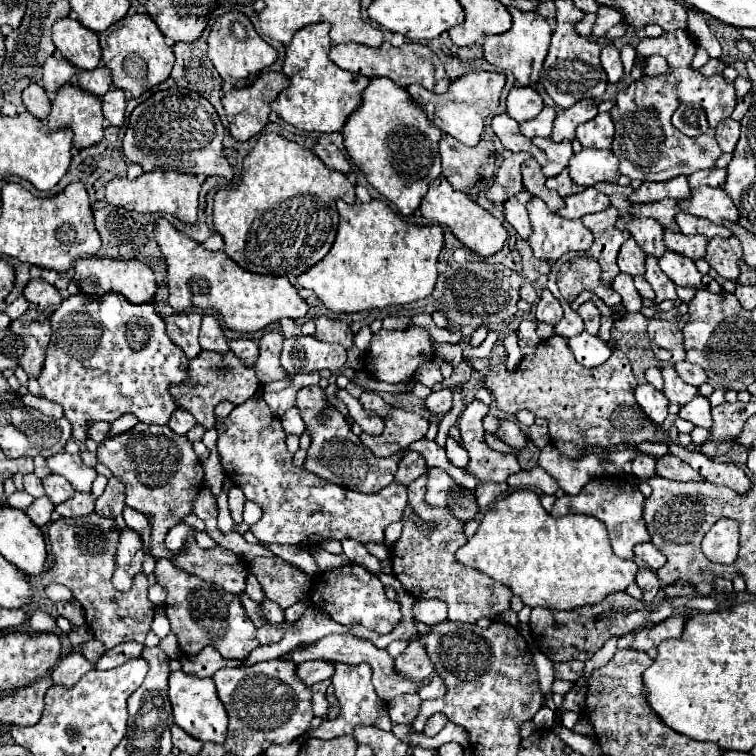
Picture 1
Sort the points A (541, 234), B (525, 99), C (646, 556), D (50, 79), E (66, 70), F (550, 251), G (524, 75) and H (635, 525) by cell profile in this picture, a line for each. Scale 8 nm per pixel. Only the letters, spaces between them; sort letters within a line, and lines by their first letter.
A F
B
C
D E
G
H

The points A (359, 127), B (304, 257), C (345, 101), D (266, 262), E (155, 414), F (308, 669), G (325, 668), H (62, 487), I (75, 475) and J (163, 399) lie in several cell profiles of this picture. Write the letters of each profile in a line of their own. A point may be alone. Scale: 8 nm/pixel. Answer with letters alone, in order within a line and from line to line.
A
B D
C
E J
F G
H
I

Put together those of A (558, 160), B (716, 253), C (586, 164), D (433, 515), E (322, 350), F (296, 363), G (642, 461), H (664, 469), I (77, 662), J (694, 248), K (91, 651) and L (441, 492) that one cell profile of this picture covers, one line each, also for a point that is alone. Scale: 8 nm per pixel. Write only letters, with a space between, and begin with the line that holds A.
A
B
C
D
E F
G
H
I
J
K
L

